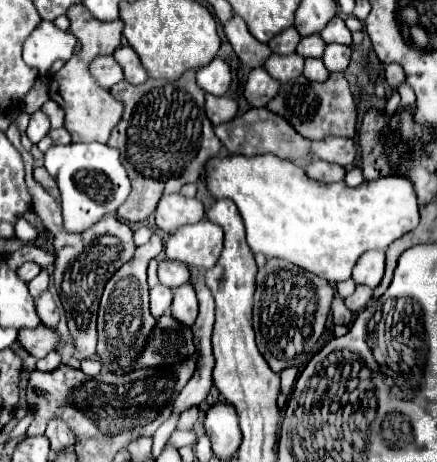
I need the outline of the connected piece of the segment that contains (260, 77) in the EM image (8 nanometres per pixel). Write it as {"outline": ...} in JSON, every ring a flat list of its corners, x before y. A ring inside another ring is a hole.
{"outline":[[253,68,245,84,245,98,253,108,267,106,267,102,277,94,279,82,267,74,265,68]]}

